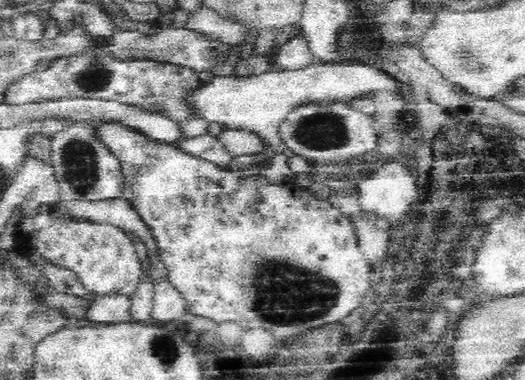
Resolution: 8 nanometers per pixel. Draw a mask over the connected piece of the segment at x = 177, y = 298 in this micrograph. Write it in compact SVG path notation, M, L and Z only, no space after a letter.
M159 276L160 282L155 285L151 320L158 322L180 319L186 311L184 296L171 283L168 277Z

